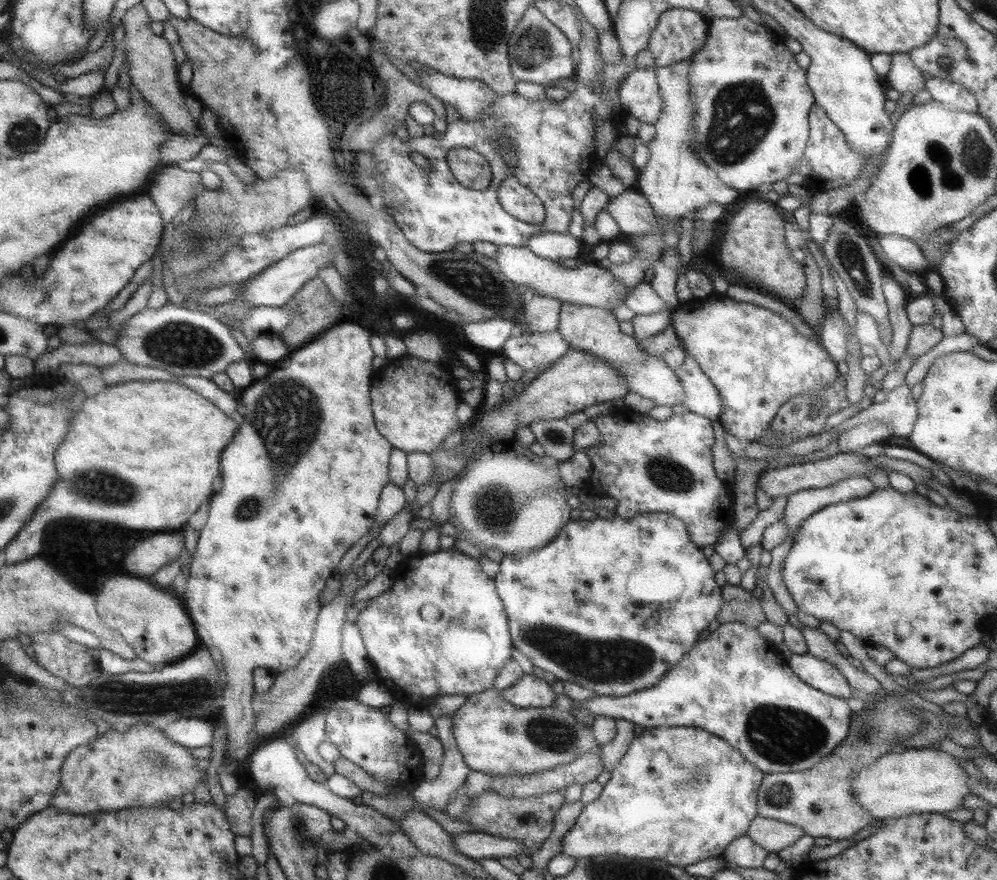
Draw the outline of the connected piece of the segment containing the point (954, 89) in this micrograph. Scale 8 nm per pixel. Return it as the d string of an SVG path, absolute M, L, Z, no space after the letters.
M933 77L926 80L926 88L930 92L932 99L941 102L949 109L979 112L977 98L963 84Z

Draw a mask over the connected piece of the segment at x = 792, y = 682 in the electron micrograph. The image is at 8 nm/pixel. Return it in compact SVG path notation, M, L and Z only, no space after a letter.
M727 622L721 623L720 626L714 630L714 632L707 632L698 642L694 645L694 648L688 654L684 655L676 666L673 666L654 686L647 689L642 689L636 692L624 696L606 696L596 695L592 700L585 700L584 702L577 702L568 698L565 694L557 695L553 706L561 711L572 712L574 707L580 707L585 711L591 712L595 718L599 715L609 716L613 719L624 719L634 724L639 724L641 727L698 727L704 729L706 732L711 732L713 735L719 736L722 740L732 745L744 758L754 764L756 768L759 768L762 772L794 772L799 770L806 770L810 767L814 767L826 755L829 755L838 745L839 742L845 739L850 728L850 706L846 703L846 699L838 696L832 696L812 688L809 684L802 681L801 678L792 670L792 667L788 664L787 660L782 658L782 654L778 652L777 645L772 641L769 641L765 636L762 636L758 632L757 627L747 625L743 622Z

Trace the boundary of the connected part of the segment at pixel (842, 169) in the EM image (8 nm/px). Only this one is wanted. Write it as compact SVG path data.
M818 104L810 109L809 125L810 135L799 166L799 173L806 177L806 187L822 192L850 184L861 174L861 168L866 164L865 160L849 147L844 133Z

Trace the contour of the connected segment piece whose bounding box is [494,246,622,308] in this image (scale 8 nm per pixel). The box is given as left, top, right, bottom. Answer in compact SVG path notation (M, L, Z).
M498 246L494 258L502 272L520 288L533 288L539 294L554 297L561 303L605 308L622 297L621 282L608 270L607 264L584 264L576 268L567 268L534 254L527 246Z

